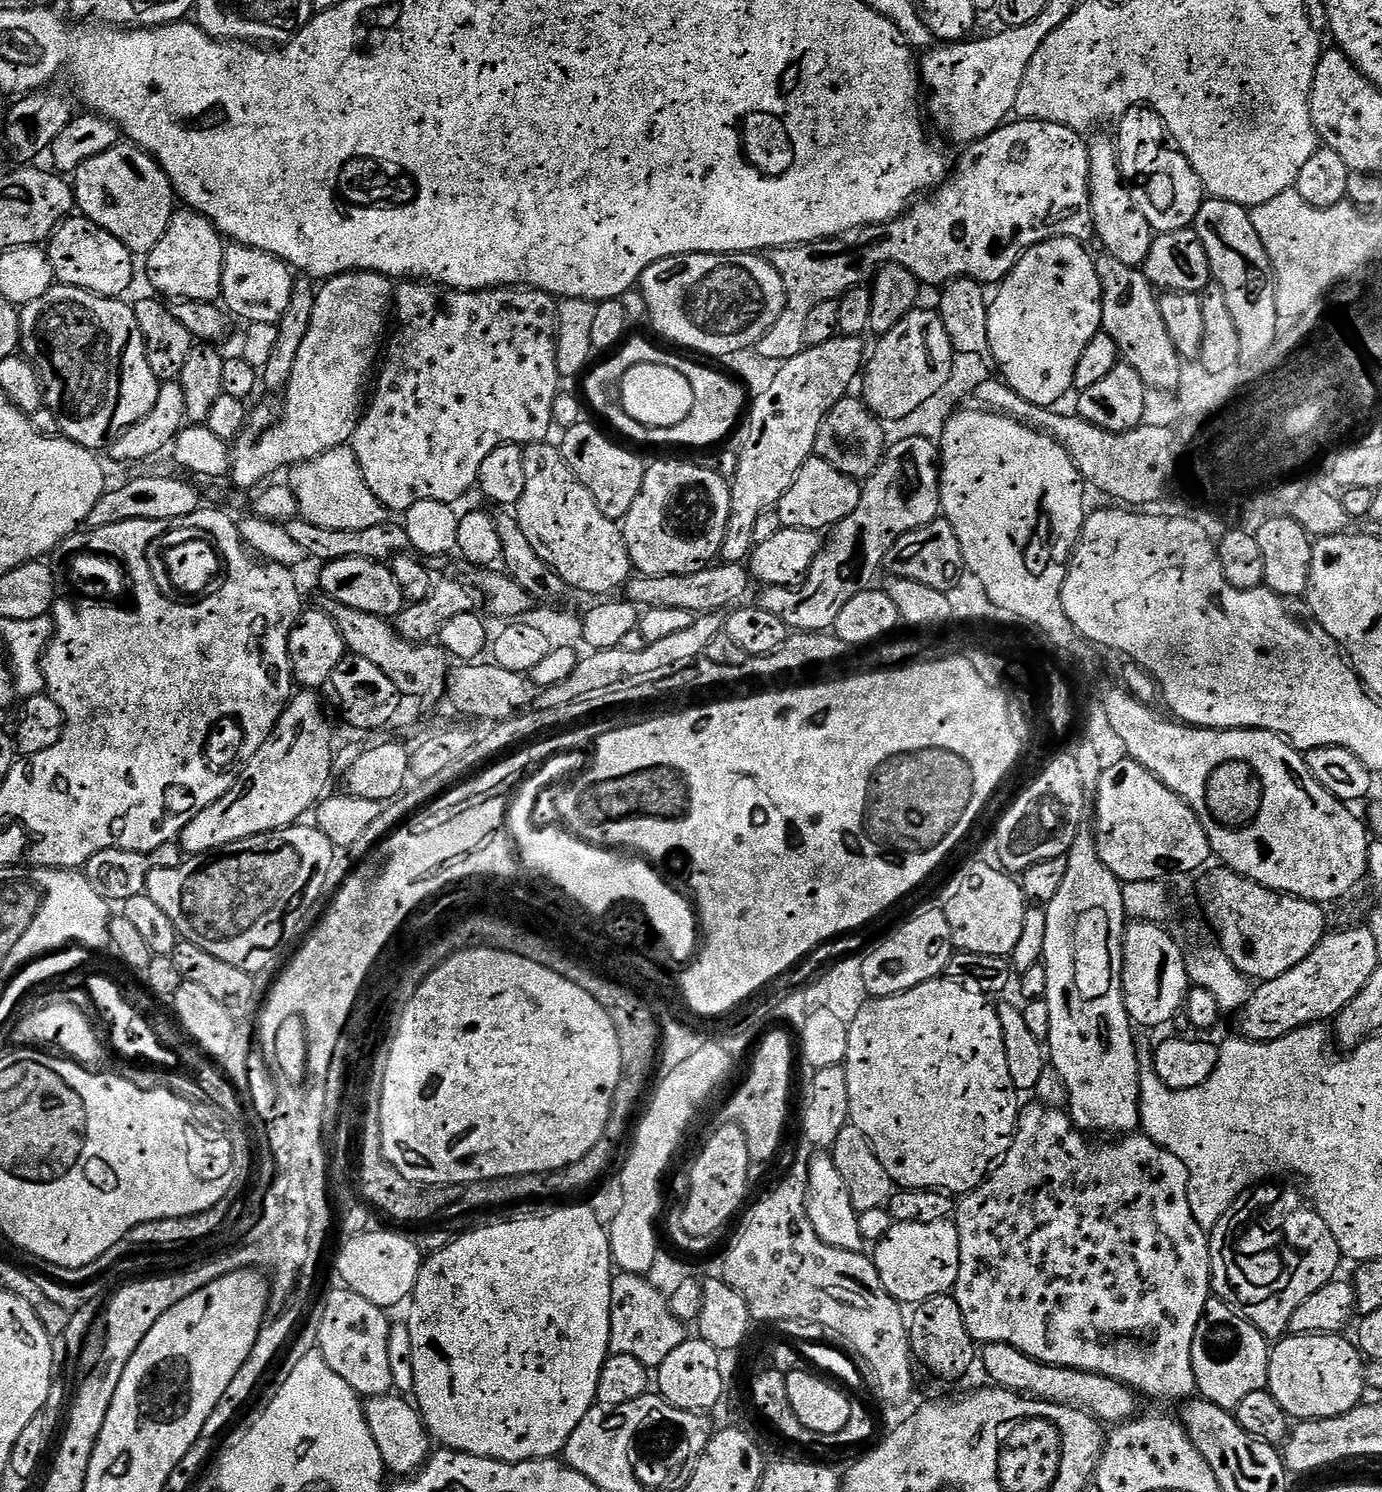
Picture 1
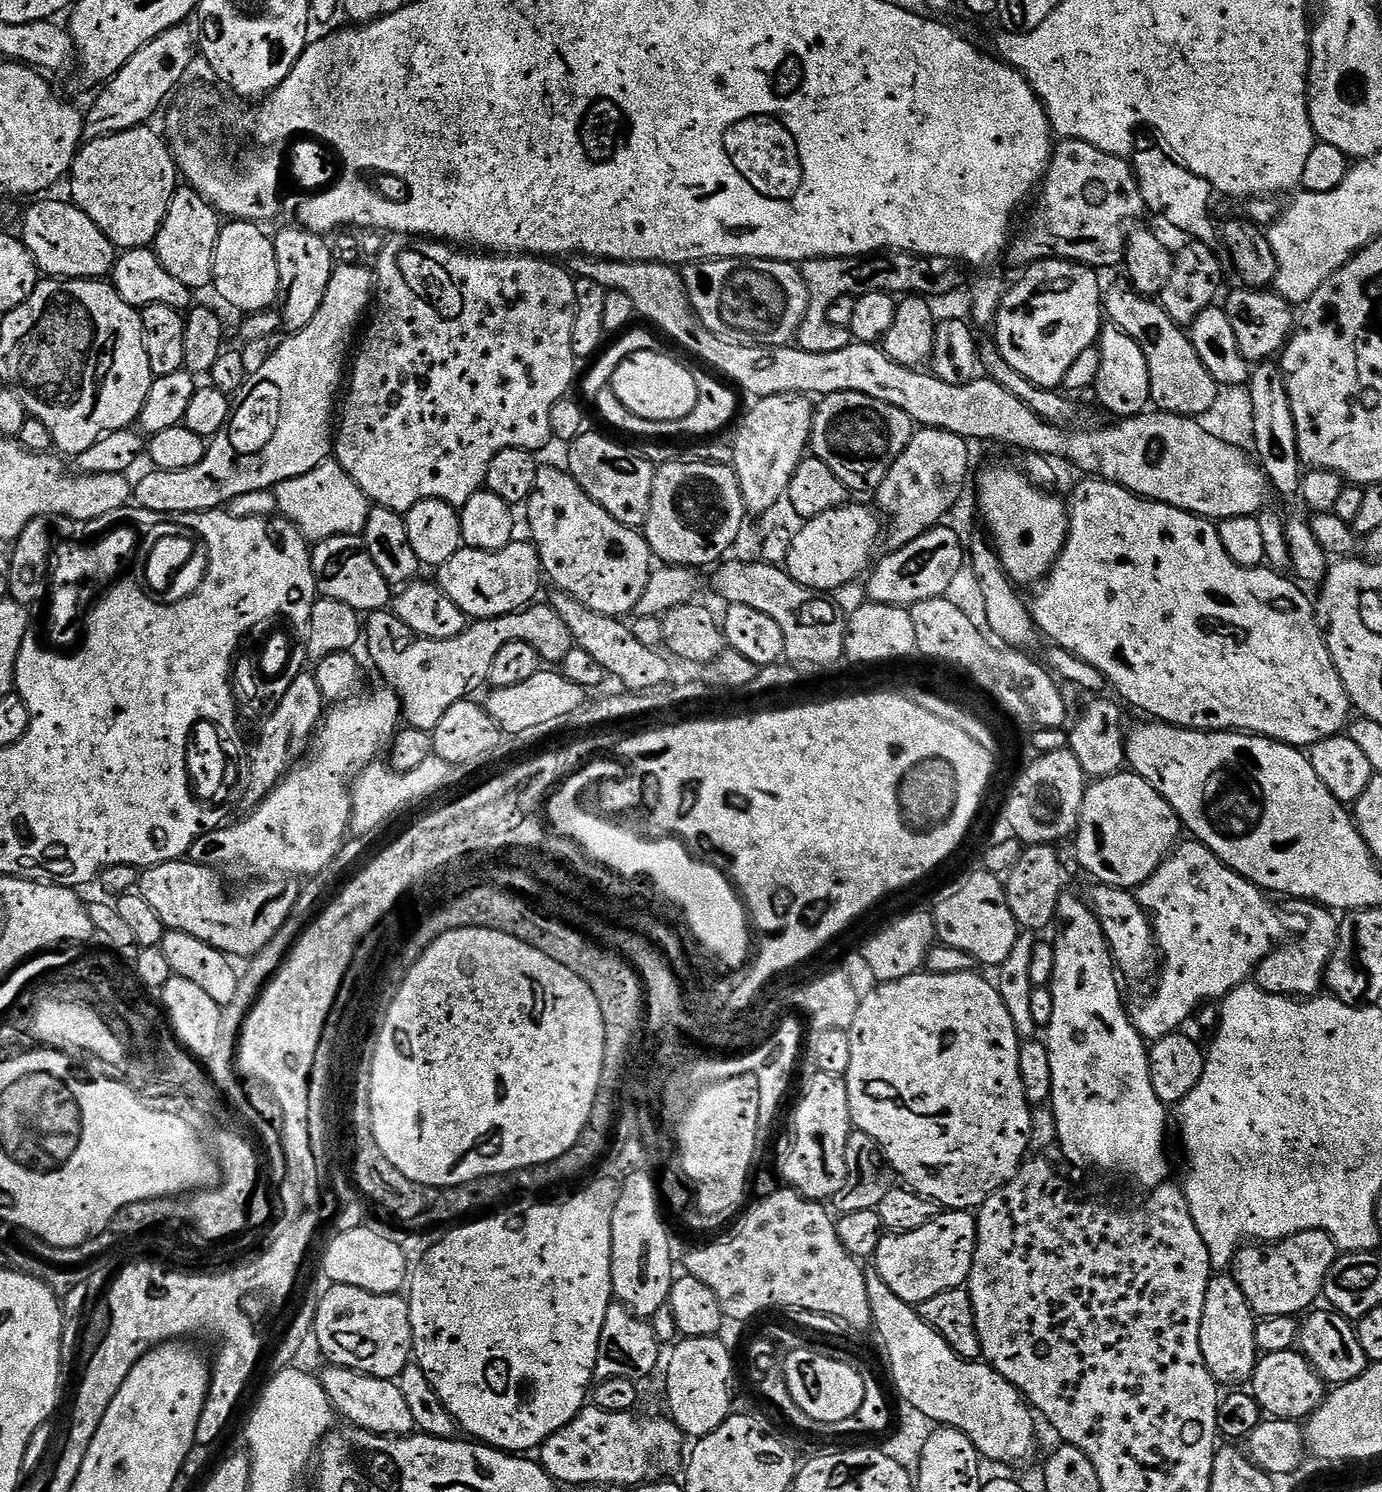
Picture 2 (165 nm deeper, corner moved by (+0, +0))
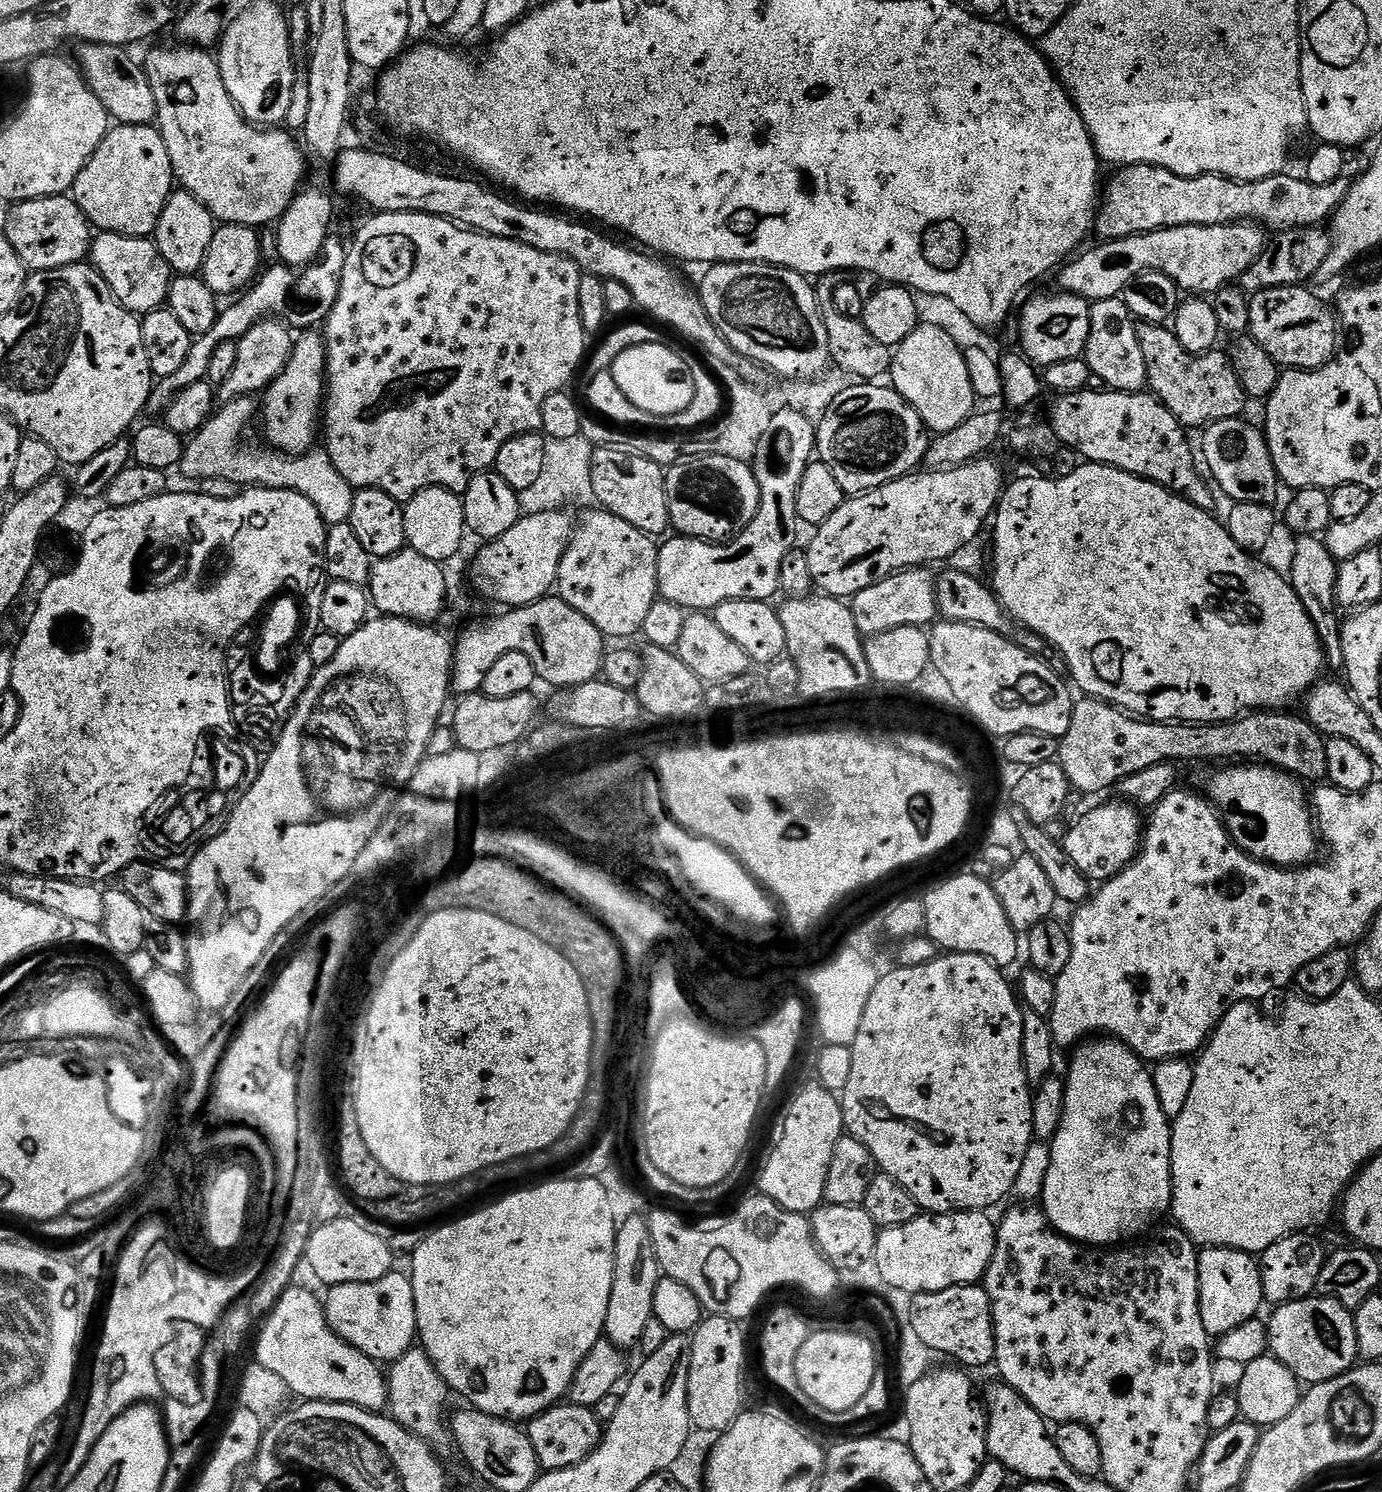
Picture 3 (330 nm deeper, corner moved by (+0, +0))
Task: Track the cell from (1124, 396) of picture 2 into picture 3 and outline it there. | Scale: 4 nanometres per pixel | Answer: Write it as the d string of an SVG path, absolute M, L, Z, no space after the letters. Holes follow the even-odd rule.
M1123 299L1097 300L1091 305L1090 334L1084 347L1083 360L1087 362L1097 381L1101 380L1105 389L1114 392L1142 392L1148 383L1146 374L1146 358L1142 358L1142 346L1136 333L1138 324L1132 311L1125 306Z

